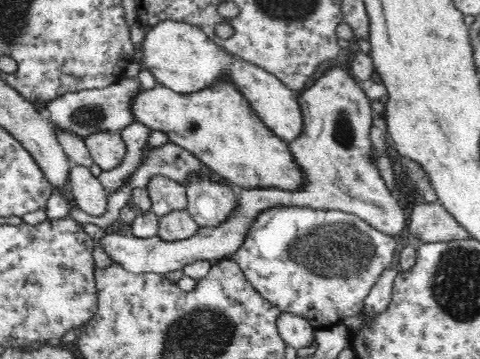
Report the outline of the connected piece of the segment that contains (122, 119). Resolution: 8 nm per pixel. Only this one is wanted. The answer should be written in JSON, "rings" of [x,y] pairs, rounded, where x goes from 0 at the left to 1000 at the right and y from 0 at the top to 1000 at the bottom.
{"rings":[[[254,214],[242,228],[215,240],[213,248],[171,248],[158,259],[133,259],[125,270],[98,284],[94,315],[106,340],[131,365],[144,365],[167,384],[200,359],[217,359],[250,370],[254,354],[281,337],[279,318],[271,312],[271,276],[288,259],[292,228],[275,217]]]}

